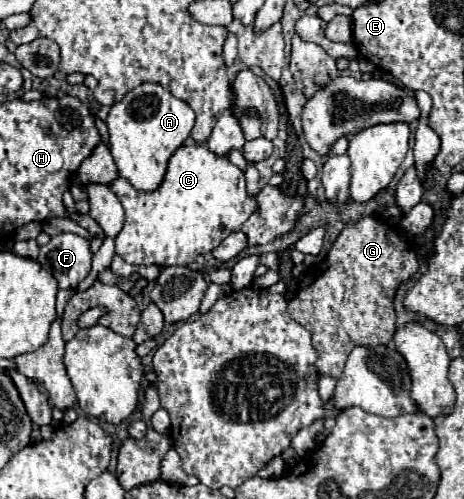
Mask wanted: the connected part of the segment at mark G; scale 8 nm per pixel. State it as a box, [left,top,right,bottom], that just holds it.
[287,217,417,379]

